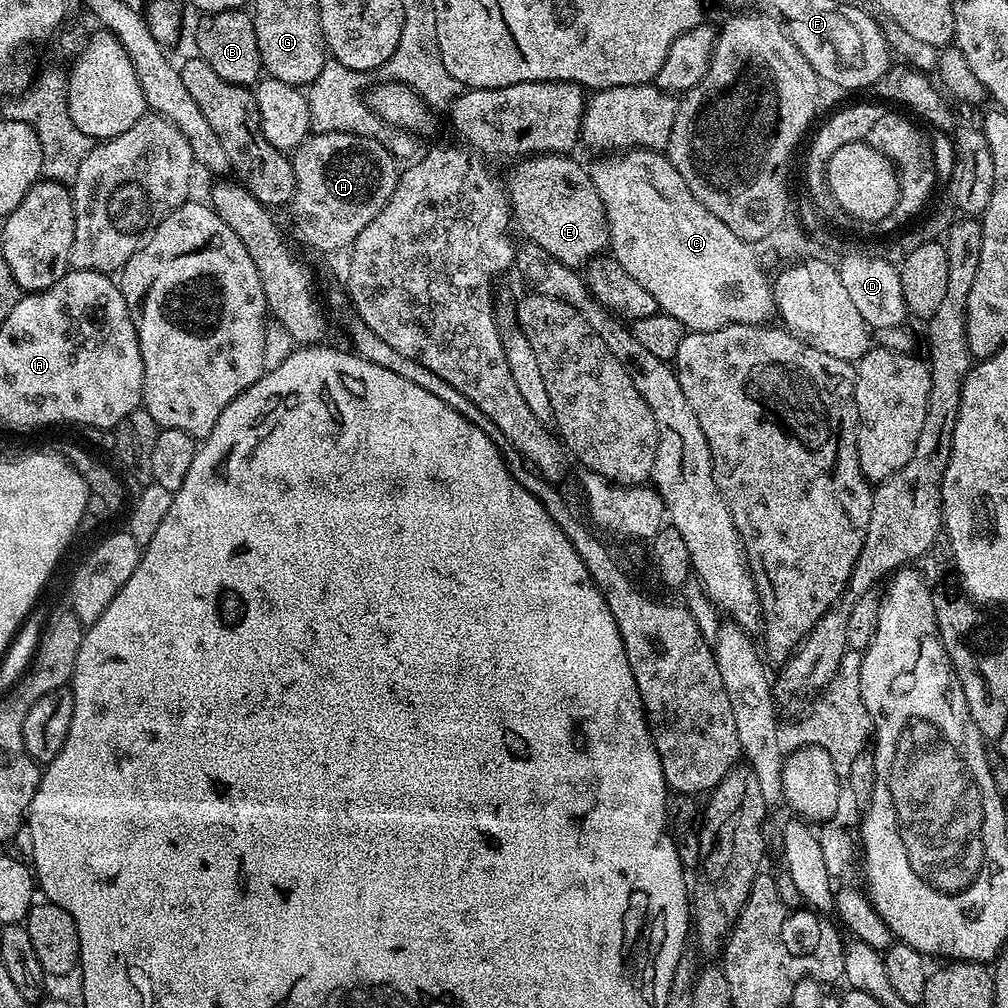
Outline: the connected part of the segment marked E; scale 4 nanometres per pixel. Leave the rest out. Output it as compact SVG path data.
M545 154L520 158L511 165L512 184L507 185L508 203L512 206L512 215L517 229L524 231L523 239L536 243L565 266L577 270L583 269L589 260L595 260L609 247L608 219L602 206L602 198L598 198L598 190L592 181L591 171L583 168L568 154Z

